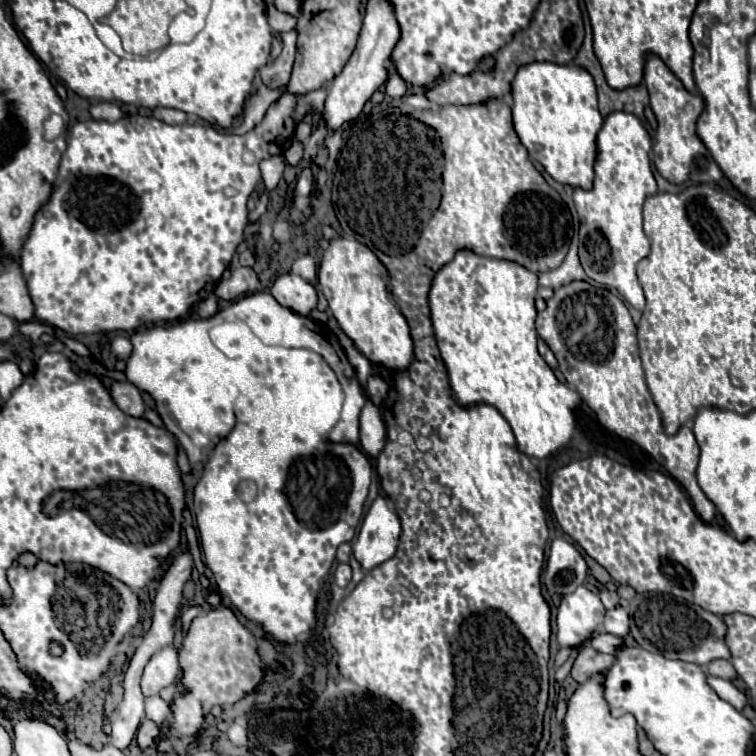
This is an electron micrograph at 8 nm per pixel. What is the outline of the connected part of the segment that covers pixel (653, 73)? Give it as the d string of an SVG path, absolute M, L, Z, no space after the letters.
M649 55L645 63L645 85L651 95L651 107L657 117L657 137L653 145L653 163L661 177L665 177L673 185L681 185L685 181L697 183L717 183L723 177L721 169L713 161L711 153L703 145L697 135L697 119L705 109L705 101L699 93L685 91L683 83L673 75L673 71L657 57Z

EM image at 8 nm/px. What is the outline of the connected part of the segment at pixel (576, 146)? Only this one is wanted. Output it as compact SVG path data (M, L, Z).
M531 63L513 79L513 123L529 155L563 185L591 189L593 165L597 161L597 133L603 117L597 109L593 77L575 65Z

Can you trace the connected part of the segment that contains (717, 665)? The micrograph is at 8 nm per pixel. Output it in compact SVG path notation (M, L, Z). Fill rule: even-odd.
M717 659L717 661L711 661L707 665L707 673L713 673L717 677L725 677L729 681L735 681L737 679L737 671L735 667L731 665L731 661L725 661L725 659Z

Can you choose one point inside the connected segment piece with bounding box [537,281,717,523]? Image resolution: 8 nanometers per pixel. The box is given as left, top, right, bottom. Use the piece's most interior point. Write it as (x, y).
(591, 332)

